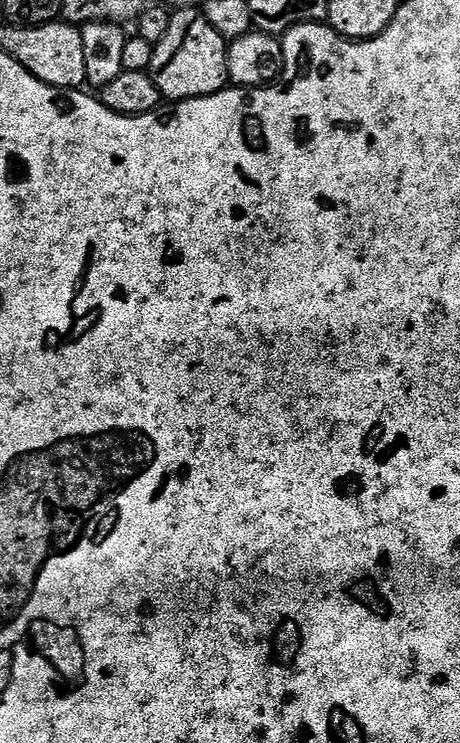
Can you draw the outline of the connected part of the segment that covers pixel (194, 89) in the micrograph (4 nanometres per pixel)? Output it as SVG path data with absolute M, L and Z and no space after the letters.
M199 7L177 8L172 12L170 27L166 29L162 42L154 46L150 75L161 97L168 102L193 100L221 92L229 83L228 44L222 34L206 22Z

